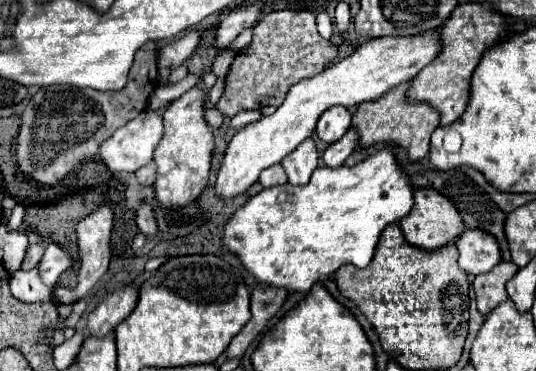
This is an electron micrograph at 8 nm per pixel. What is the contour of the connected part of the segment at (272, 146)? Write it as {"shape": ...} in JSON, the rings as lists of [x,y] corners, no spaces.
{"shape":[[[428,31],[424,35],[414,35],[414,37],[370,39],[368,43],[358,47],[350,57],[324,69],[316,77],[296,83],[288,91],[284,103],[272,115],[246,125],[230,139],[222,165],[218,169],[216,185],[214,185],[216,197],[226,201],[226,199],[234,199],[236,195],[242,195],[252,183],[258,181],[258,175],[262,169],[280,163],[306,137],[314,133],[316,121],[326,109],[334,105],[350,107],[350,105],[360,105],[364,101],[374,101],[382,97],[388,89],[410,81],[422,67],[426,67],[436,57],[438,45],[440,45],[438,41],[440,37],[434,31]]]}

